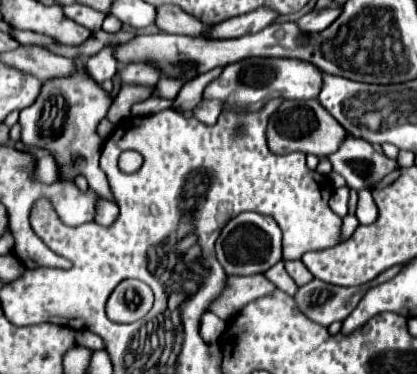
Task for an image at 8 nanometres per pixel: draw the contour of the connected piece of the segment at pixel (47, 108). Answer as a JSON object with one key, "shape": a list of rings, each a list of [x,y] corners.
{"shape":[[[83,67],[79,69],[81,71],[71,77],[45,81],[37,101],[31,107],[23,109],[19,115],[21,141],[27,147],[49,151],[57,163],[61,181],[75,181],[79,175],[83,175],[89,183],[89,189],[105,199],[111,199],[109,183],[105,179],[105,173],[99,169],[103,139],[97,135],[97,125],[107,115],[111,97],[95,81],[91,81],[91,77],[85,75]]]}

